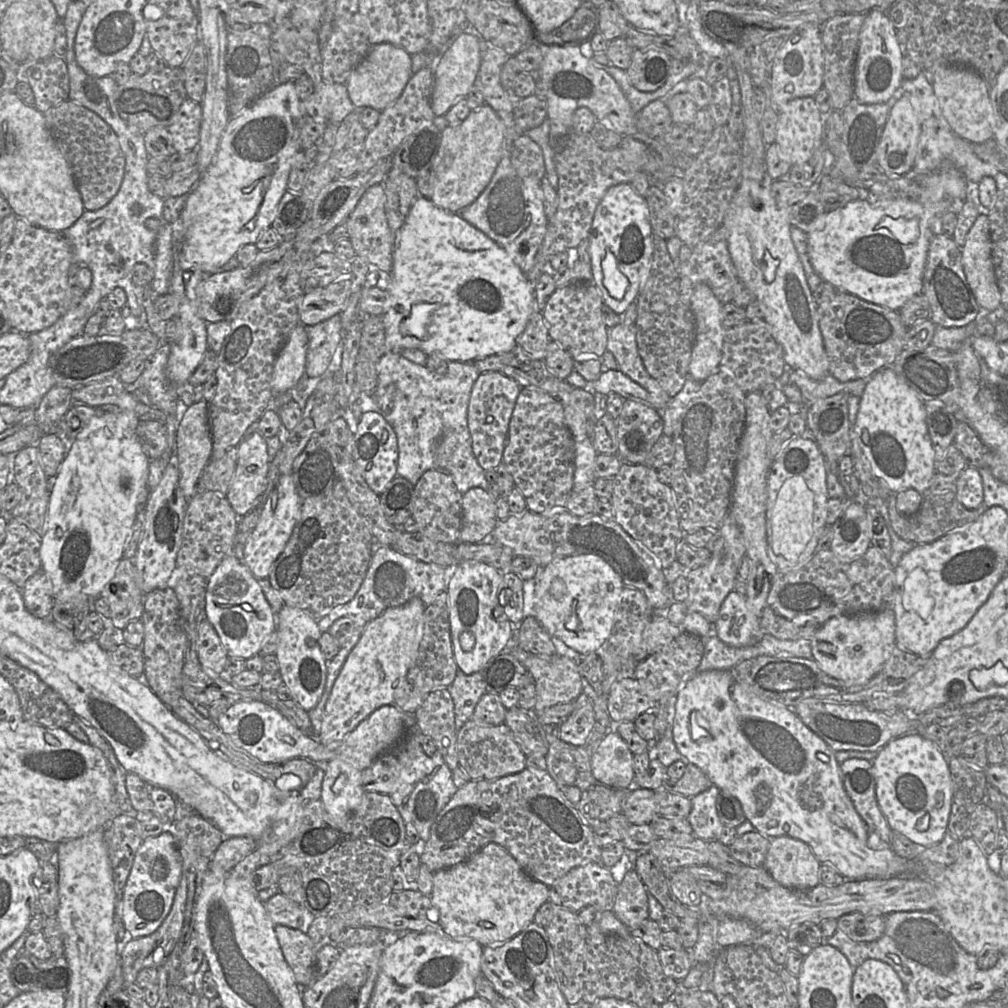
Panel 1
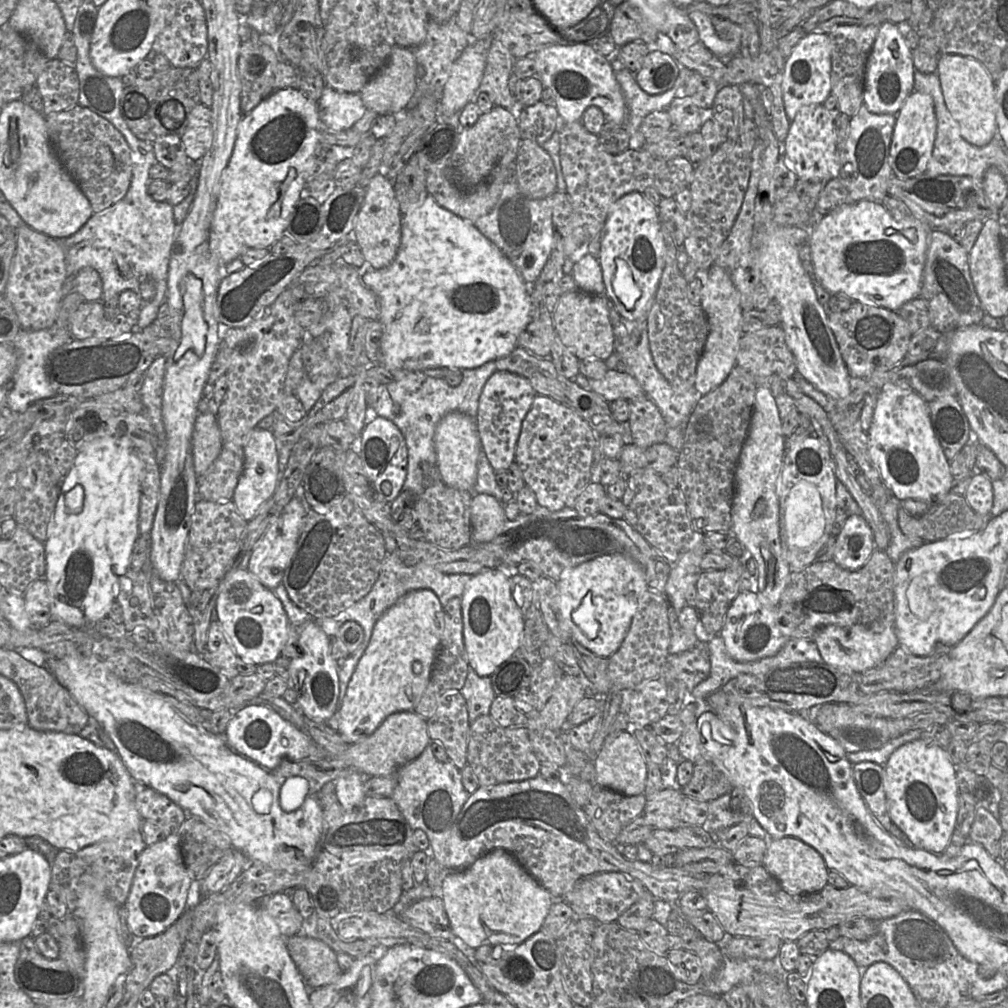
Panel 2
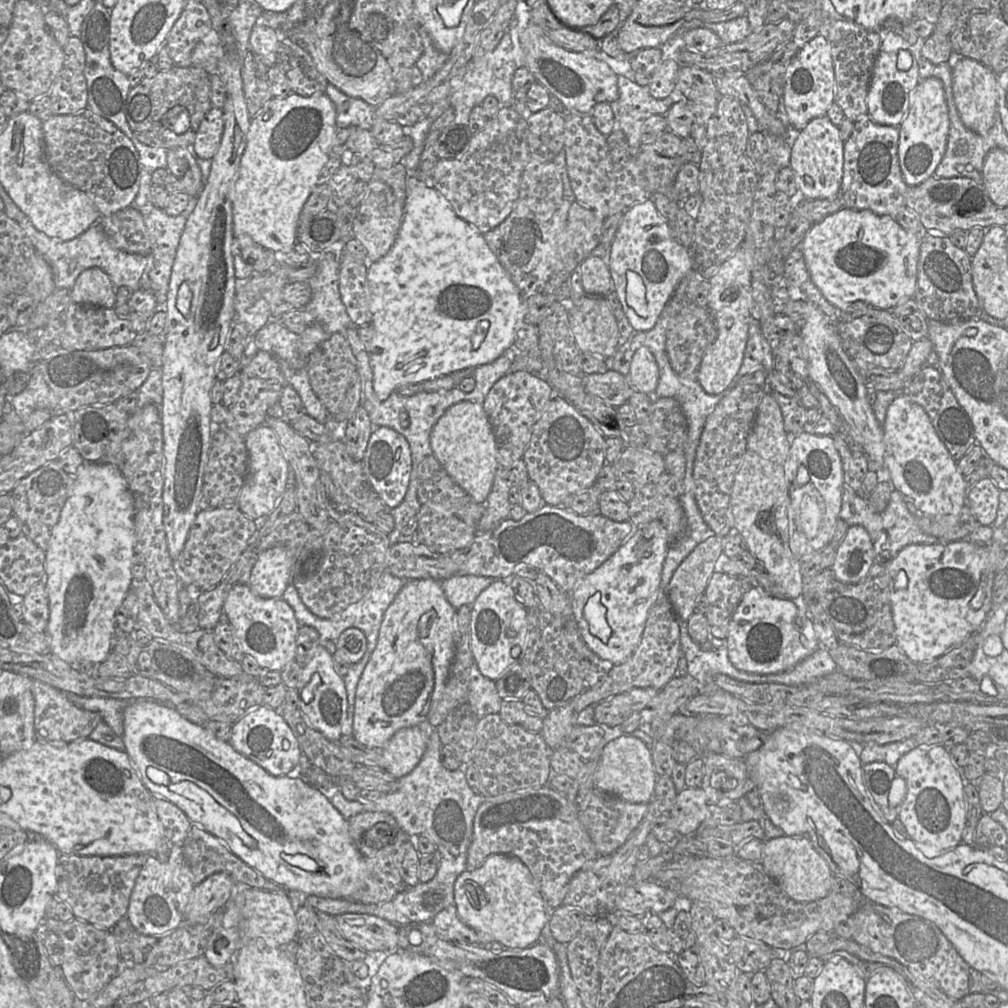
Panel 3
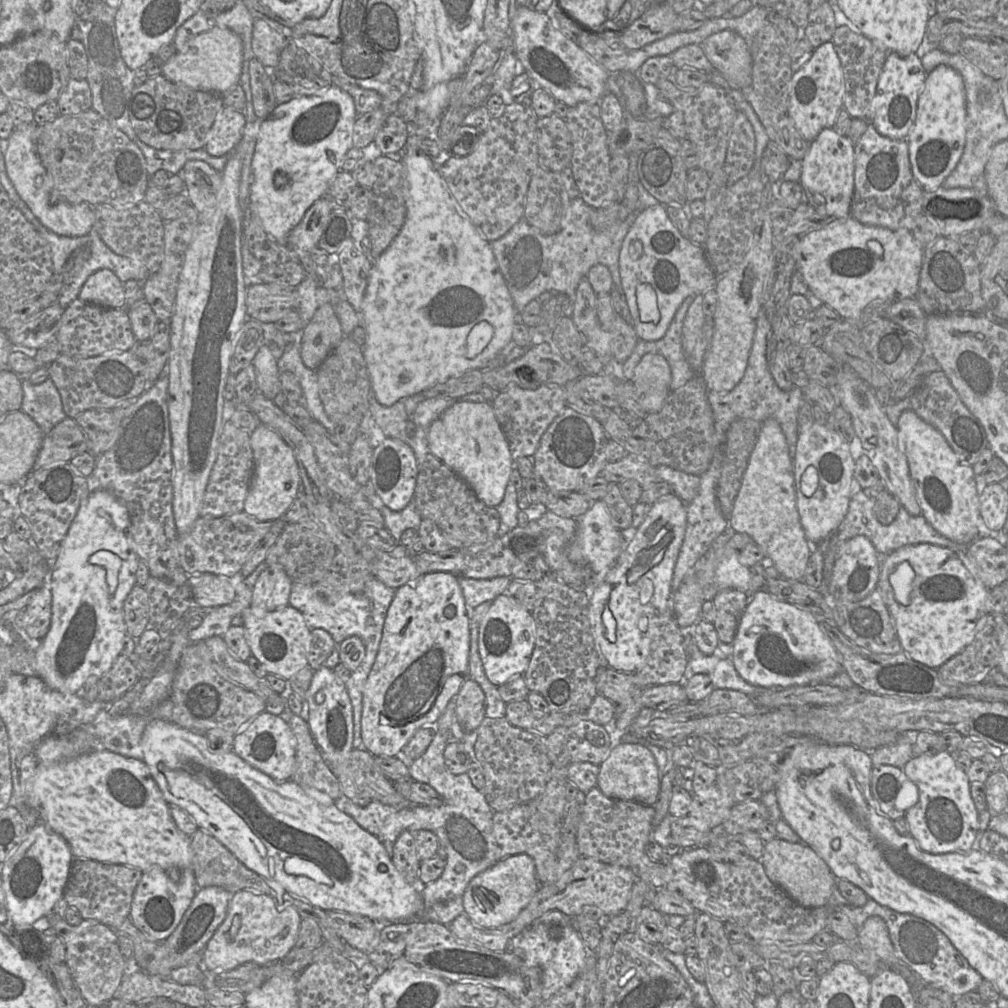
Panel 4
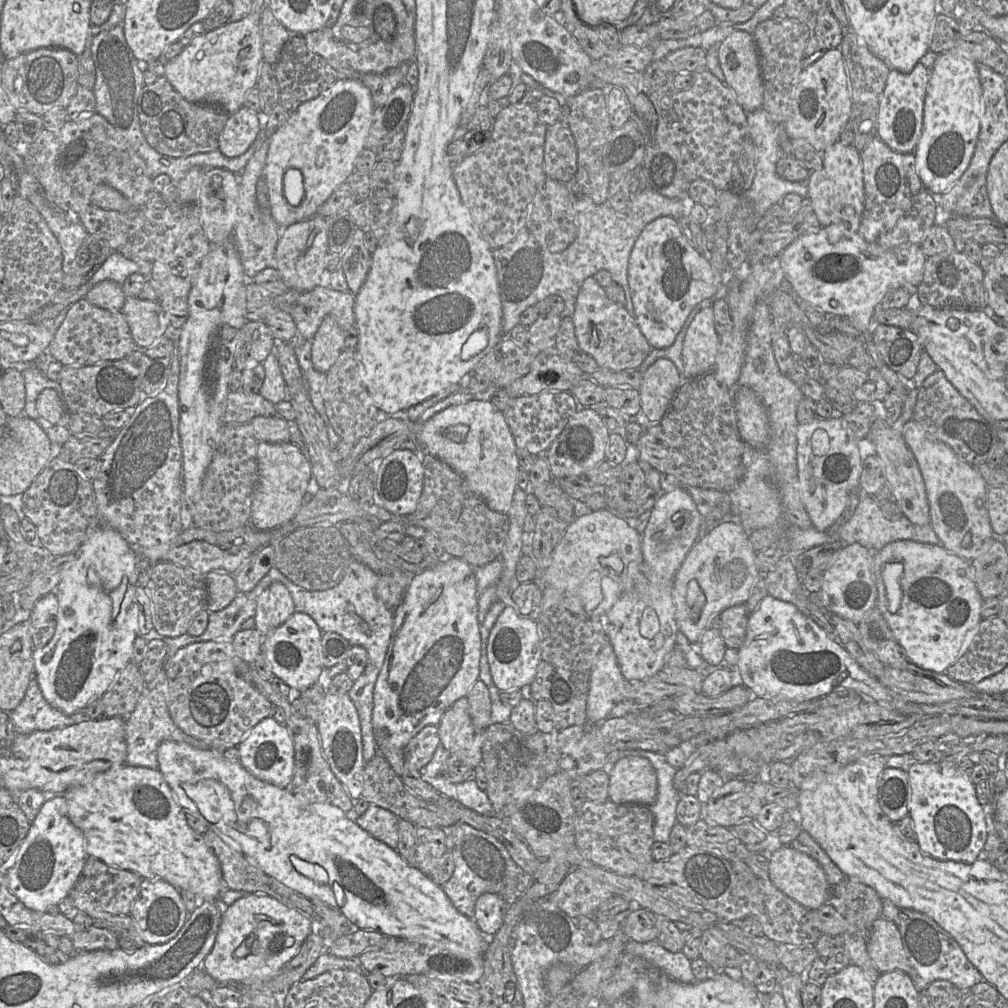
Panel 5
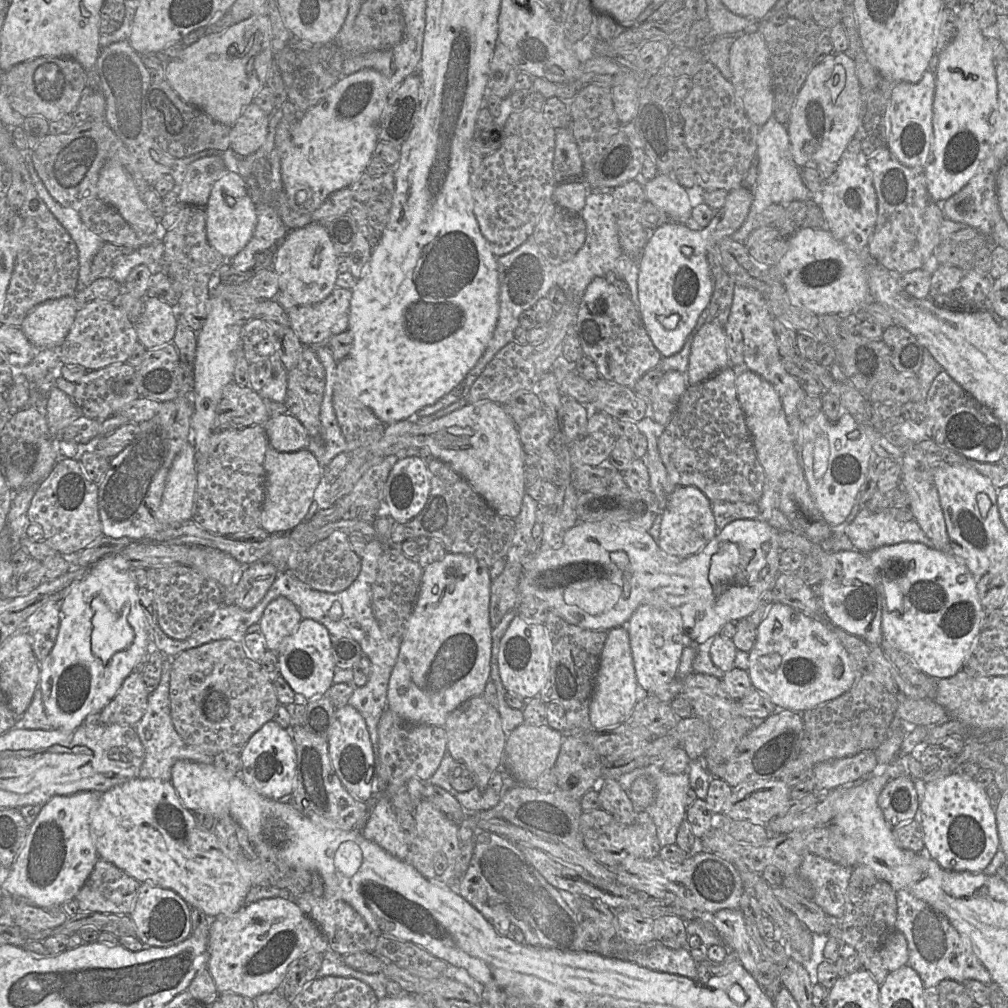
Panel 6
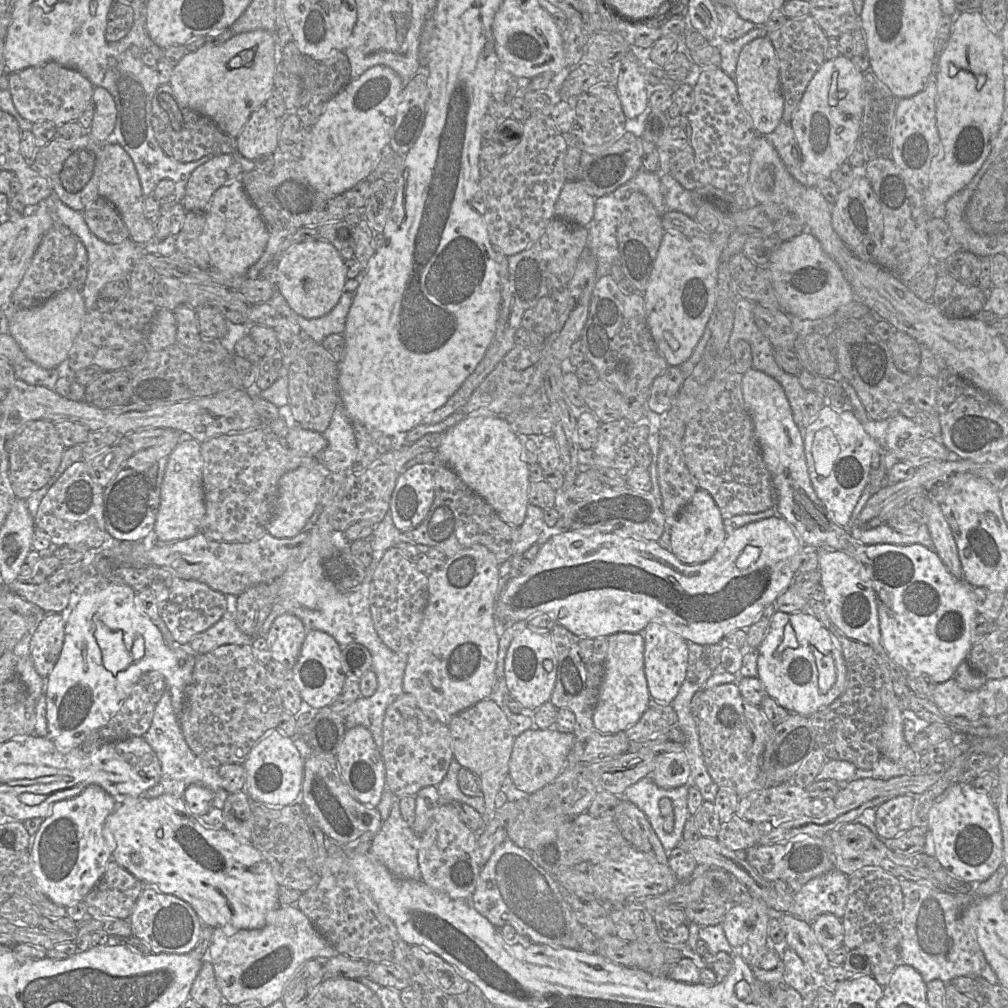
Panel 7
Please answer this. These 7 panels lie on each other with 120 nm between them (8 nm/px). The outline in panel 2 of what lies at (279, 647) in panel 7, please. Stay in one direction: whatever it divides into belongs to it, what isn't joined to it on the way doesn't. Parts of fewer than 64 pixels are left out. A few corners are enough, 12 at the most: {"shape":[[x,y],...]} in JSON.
{"shape":[[294,497],[271,516],[246,570],[267,589],[282,584],[304,517]]}

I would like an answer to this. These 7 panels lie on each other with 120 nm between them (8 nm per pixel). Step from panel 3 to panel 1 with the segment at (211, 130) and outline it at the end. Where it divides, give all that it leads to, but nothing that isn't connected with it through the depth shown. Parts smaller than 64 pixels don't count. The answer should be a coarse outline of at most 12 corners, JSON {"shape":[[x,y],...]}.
{"shape":[[187,98],[167,127],[176,152],[197,150],[201,104]]}

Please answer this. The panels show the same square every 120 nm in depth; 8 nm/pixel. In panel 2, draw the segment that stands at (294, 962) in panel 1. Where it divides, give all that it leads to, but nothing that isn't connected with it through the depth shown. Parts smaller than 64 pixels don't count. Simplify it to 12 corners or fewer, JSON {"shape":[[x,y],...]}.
{"shape":[[286,938],[309,989],[339,979],[337,953],[317,938]]}

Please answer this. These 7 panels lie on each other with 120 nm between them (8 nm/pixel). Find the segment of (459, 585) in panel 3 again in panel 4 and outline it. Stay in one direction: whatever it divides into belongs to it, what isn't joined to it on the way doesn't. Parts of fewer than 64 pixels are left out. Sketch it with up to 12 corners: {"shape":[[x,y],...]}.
{"shape":[[458,577],[469,618],[484,602],[506,593],[509,577]]}

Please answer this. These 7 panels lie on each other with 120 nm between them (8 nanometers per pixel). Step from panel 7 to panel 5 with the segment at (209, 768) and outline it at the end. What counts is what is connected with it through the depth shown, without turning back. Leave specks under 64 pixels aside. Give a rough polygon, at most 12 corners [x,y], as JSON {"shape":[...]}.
{"shape":[[165,668],[125,719],[126,764],[157,769],[163,741],[205,742],[175,725]]}

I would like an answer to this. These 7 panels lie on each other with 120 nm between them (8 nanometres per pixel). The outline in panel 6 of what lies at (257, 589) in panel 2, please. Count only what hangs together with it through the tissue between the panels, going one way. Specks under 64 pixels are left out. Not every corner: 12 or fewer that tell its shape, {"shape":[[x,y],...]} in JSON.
{"shape":[[302,618],[276,652],[281,676],[308,700],[326,695],[331,635]]}

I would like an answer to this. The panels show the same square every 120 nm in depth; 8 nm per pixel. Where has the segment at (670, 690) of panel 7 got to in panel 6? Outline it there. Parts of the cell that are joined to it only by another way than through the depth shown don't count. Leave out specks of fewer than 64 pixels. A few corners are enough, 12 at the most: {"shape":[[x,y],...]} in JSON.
{"shape":[[639,606],[625,626],[643,694],[678,678],[680,615]]}

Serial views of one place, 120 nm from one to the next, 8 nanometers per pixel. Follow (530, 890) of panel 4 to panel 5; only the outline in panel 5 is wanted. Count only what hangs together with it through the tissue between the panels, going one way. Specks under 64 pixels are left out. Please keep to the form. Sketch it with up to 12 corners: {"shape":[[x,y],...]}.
{"shape":[[484,893],[475,903],[473,920],[486,936],[502,925],[506,902]]}

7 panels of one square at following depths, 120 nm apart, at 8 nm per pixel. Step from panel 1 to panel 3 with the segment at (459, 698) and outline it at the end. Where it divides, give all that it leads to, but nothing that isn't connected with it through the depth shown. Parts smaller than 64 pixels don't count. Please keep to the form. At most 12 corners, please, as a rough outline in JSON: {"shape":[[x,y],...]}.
{"shape":[[474,657],[467,702],[478,719],[498,714],[495,681],[480,673]]}

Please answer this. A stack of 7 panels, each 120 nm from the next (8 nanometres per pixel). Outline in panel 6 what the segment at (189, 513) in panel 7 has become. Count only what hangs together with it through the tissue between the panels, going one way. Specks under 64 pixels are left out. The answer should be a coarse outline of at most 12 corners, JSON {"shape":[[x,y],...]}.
{"shape":[[184,444],[169,470],[161,523],[192,520],[196,449]]}

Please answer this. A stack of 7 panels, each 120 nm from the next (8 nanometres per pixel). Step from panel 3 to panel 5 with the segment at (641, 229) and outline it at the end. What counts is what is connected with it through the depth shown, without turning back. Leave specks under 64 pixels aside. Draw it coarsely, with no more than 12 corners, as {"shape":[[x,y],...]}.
{"shape":[[678,220],[648,223],[630,253],[637,324],[671,346],[721,274]]}

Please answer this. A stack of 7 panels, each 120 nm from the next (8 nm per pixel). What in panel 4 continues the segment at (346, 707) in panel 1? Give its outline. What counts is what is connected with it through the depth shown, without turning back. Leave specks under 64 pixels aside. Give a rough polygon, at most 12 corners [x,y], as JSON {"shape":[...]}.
{"shape":[[458,577],[399,587],[363,690],[362,747],[402,757],[468,679]]}

